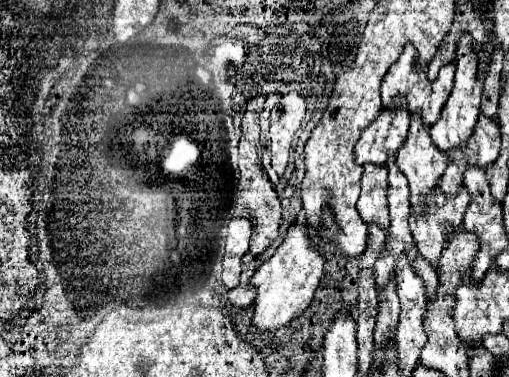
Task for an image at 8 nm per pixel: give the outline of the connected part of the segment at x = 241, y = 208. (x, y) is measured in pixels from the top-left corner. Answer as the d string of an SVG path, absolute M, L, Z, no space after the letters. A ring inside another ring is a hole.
M263 94L253 97L246 106L242 119L242 137L240 137L240 161L238 161L238 169L240 169L240 179L238 179L238 187L236 187L236 195L234 195L234 217L246 217L252 221L254 225L254 233L250 239L250 253L254 257L262 255L272 241L278 237L280 231L280 221L282 221L282 207L280 207L280 199L262 167L262 159L260 159L261 141L259 115L262 112L266 96Z

